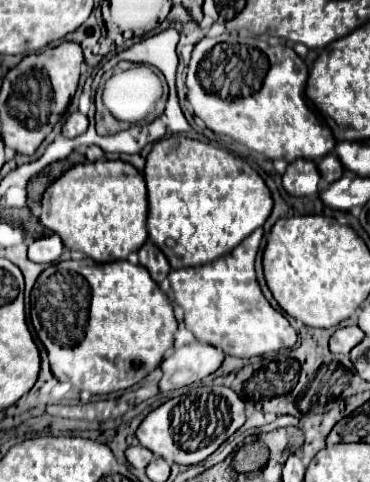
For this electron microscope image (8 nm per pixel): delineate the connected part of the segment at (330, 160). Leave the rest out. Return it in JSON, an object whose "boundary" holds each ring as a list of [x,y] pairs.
{"boundary":[[[335,153],[325,155],[325,159],[319,159],[317,161],[317,169],[321,171],[321,177],[323,177],[325,183],[333,183],[333,181],[341,179],[341,175],[343,175],[343,167],[341,167],[341,163],[339,163]]]}

